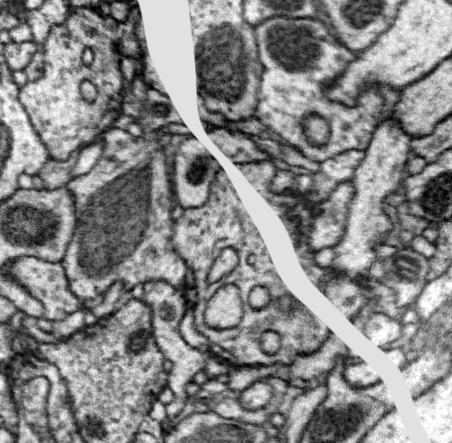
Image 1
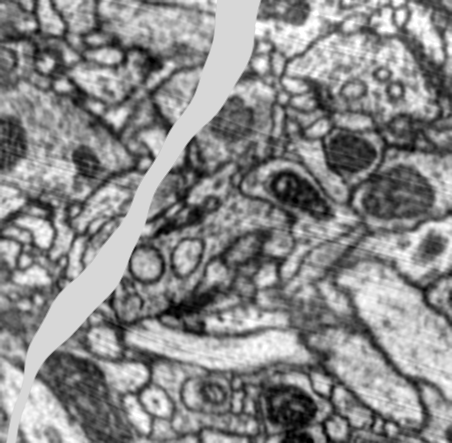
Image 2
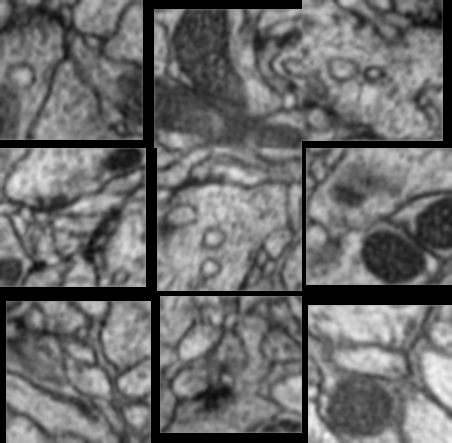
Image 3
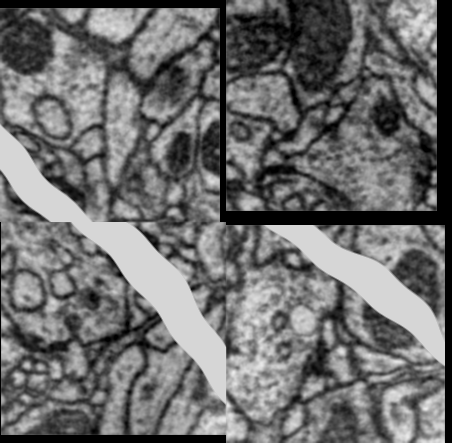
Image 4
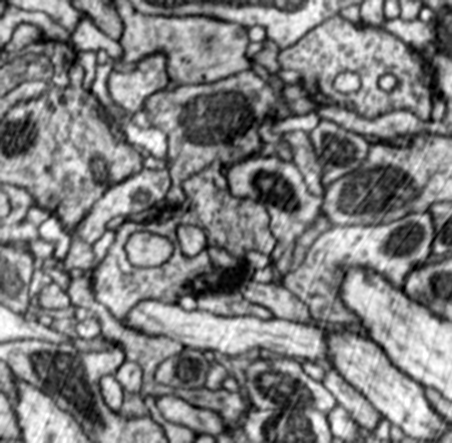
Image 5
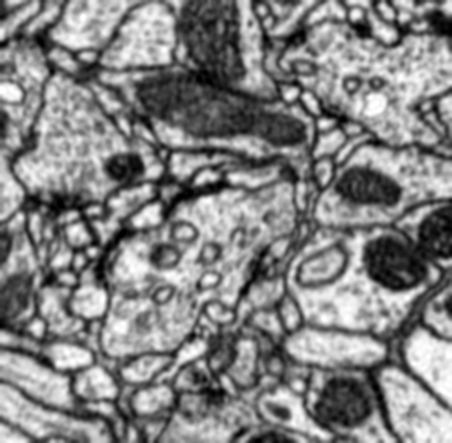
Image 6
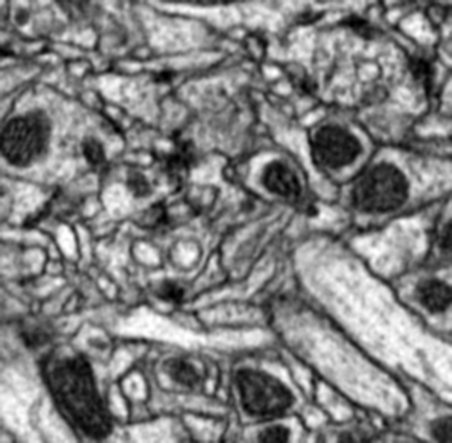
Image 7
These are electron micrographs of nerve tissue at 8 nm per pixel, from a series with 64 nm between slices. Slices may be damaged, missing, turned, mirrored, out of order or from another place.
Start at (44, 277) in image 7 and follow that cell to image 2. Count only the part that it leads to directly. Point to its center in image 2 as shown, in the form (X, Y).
(36, 278)

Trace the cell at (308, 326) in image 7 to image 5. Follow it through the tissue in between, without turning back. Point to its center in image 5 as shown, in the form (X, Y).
(362, 365)

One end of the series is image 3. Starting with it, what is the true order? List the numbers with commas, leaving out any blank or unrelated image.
3, 6, 4, 1, 5, 2, 7

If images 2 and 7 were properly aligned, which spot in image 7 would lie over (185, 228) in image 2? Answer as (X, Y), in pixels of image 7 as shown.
(184, 219)

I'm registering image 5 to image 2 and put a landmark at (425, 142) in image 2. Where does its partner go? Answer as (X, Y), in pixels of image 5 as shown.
(418, 143)

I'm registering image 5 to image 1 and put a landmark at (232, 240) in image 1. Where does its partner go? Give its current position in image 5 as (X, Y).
(210, 239)

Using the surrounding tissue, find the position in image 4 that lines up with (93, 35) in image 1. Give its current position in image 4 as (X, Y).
(285, 291)

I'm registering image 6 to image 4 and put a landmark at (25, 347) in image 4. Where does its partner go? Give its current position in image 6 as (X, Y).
(103, 252)

